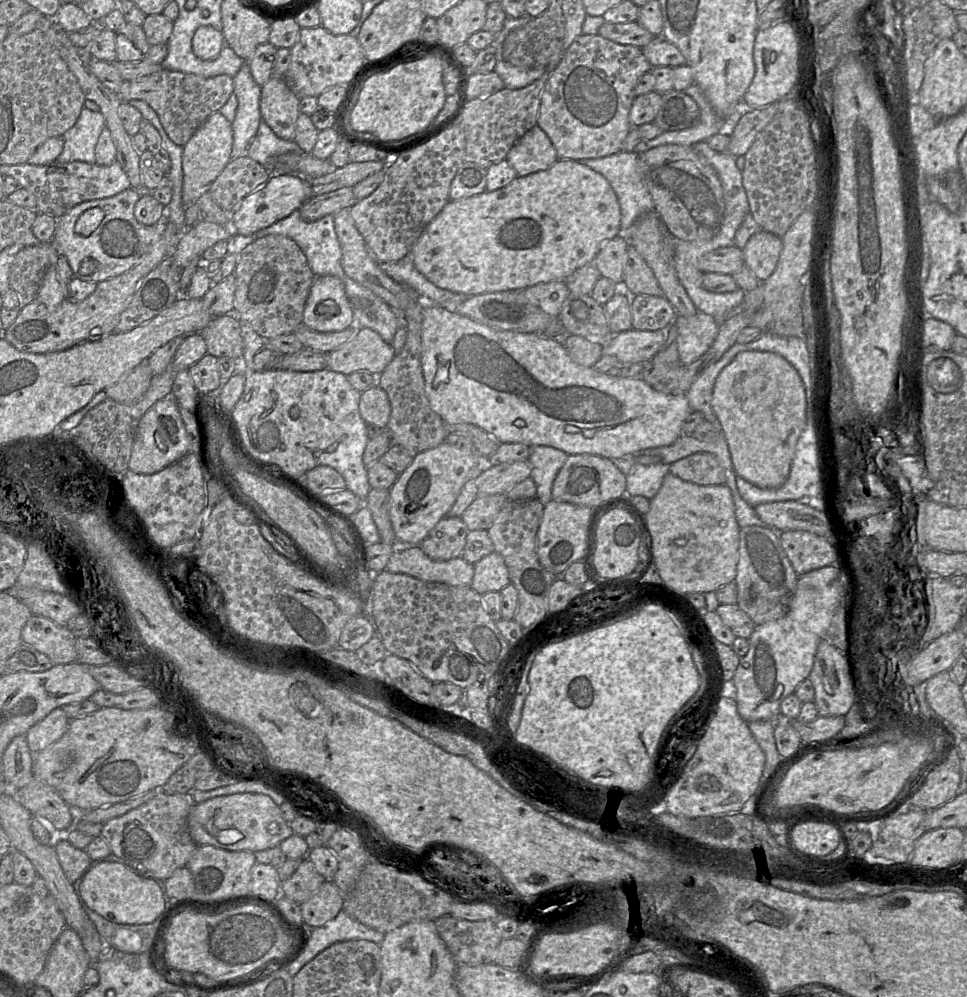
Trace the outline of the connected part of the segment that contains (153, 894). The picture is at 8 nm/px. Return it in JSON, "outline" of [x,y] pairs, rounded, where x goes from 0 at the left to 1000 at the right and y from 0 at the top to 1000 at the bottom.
{"outline":[[[96,864],[89,878],[75,887],[84,907],[88,906],[93,912],[118,926],[154,927],[164,921],[171,912],[169,894],[163,885],[143,877],[129,867]]]}

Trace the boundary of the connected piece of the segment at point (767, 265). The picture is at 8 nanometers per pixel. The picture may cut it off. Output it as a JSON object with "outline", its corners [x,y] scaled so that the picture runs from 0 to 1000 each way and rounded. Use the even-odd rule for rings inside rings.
{"outline":[[[788,230],[767,249],[769,266],[785,282],[791,282],[801,271],[808,251],[808,238]]]}

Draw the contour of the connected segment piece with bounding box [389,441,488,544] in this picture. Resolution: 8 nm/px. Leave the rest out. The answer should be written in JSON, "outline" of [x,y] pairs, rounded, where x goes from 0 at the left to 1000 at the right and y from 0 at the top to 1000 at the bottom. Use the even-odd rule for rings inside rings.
{"outline":[[[461,442],[447,450],[428,457],[426,464],[415,474],[403,489],[402,518],[408,541],[425,546],[434,546],[449,528],[458,521],[471,505],[478,488],[488,478],[493,478],[505,461],[494,454],[478,454]]]}

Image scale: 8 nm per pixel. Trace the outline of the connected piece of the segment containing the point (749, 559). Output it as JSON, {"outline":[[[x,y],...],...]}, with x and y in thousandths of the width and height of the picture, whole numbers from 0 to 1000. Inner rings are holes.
{"outline":[[[786,528],[765,530],[761,606],[782,628],[805,622],[815,615],[825,579],[807,546],[806,534]]]}

